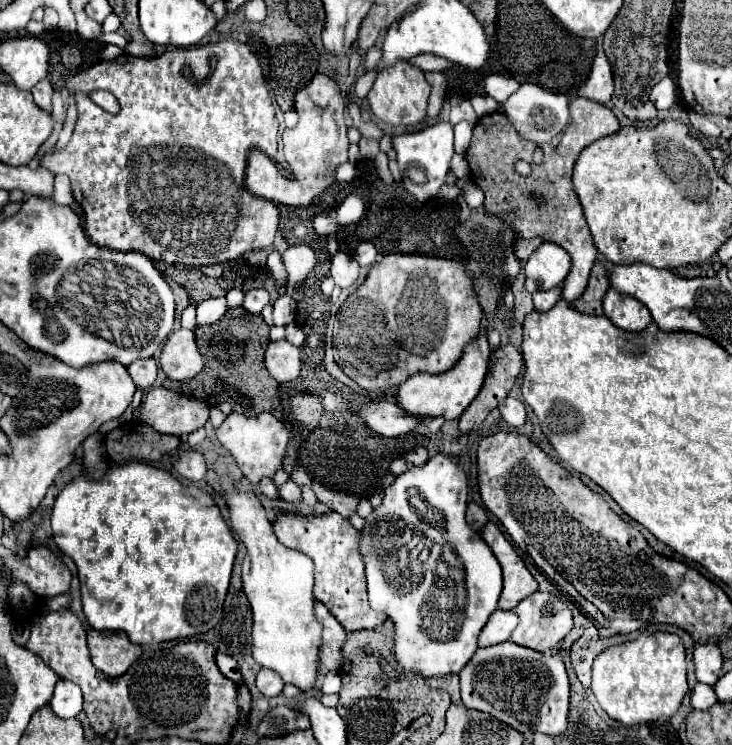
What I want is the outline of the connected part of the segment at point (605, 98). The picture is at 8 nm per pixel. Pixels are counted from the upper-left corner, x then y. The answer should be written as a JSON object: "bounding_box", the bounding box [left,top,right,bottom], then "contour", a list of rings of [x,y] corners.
{"bounding_box":[577,52,613,102],"contour":[[[601,52],[595,56],[587,80],[577,88],[577,96],[593,102],[609,102],[613,94],[613,74],[607,56]]]}

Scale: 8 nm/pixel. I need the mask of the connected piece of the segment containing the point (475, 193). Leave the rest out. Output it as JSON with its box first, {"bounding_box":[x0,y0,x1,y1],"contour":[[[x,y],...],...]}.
{"bounding_box":[465,182,483,208],"contour":[[[473,182],[469,184],[469,188],[465,188],[465,202],[467,202],[471,208],[483,206],[483,192],[481,192],[481,188],[477,188]]]}

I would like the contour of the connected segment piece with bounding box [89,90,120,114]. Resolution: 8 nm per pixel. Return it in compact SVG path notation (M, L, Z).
M94 91L89 94L90 97L93 97L93 101L101 106L104 110L111 114L117 114L120 110L120 106L117 102L117 99L108 91Z

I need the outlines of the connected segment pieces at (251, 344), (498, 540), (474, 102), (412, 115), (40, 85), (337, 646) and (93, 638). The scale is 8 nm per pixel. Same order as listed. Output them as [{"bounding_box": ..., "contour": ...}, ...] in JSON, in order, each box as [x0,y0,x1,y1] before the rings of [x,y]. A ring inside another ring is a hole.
[{"bounding_box":[167,306,323,452],"contour":[[[239,306],[239,308],[227,310],[225,316],[217,324],[197,328],[195,336],[197,336],[197,346],[201,354],[205,356],[205,368],[201,370],[197,378],[191,378],[189,382],[177,384],[177,382],[167,380],[167,386],[171,390],[203,400],[209,406],[229,402],[237,414],[245,414],[245,416],[257,416],[261,412],[273,414],[291,430],[293,442],[291,442],[289,452],[297,452],[299,446],[311,436],[313,426],[321,422],[323,404],[319,396],[309,394],[309,392],[297,392],[289,384],[281,386],[269,376],[265,362],[263,362],[263,354],[269,344],[269,326],[265,324],[265,320],[261,316],[253,316],[245,312]],[[305,398],[309,398],[307,400],[309,406],[307,404],[303,406]]]},{"bounding_box":[481,522,537,610],"contour":[[[487,522],[487,526],[481,530],[481,536],[503,570],[503,592],[499,596],[499,608],[513,610],[523,598],[537,592],[537,582],[495,522]]]},{"bounding_box":[471,96,497,116],"contour":[[[473,96],[471,98],[471,106],[473,106],[473,110],[477,114],[483,114],[483,116],[485,114],[493,114],[497,110],[497,102],[487,98],[487,96]]]},{"bounding_box":[367,60,431,126],"contour":[[[397,60],[393,66],[387,66],[377,74],[373,88],[367,96],[367,102],[371,106],[371,112],[381,122],[389,126],[415,126],[425,118],[429,92],[431,92],[431,86],[425,80],[425,74],[413,64],[409,64],[407,60]]]},{"bounding_box":[31,78,53,112],"contour":[[[47,78],[41,80],[41,82],[37,82],[37,86],[31,88],[31,94],[33,94],[33,100],[35,100],[35,104],[37,104],[39,108],[51,112],[51,96],[53,96],[53,88],[51,88],[51,84],[49,84]]]},{"bounding_box":[315,602,347,670],"contour":[[[315,602],[315,614],[317,614],[319,622],[323,624],[321,666],[327,670],[339,670],[339,666],[343,662],[343,644],[345,644],[347,632],[321,602]]]},{"bounding_box":[87,630,141,676],"contour":[[[89,630],[87,646],[91,662],[107,676],[121,676],[141,656],[141,648],[129,642],[121,630]]]}]

